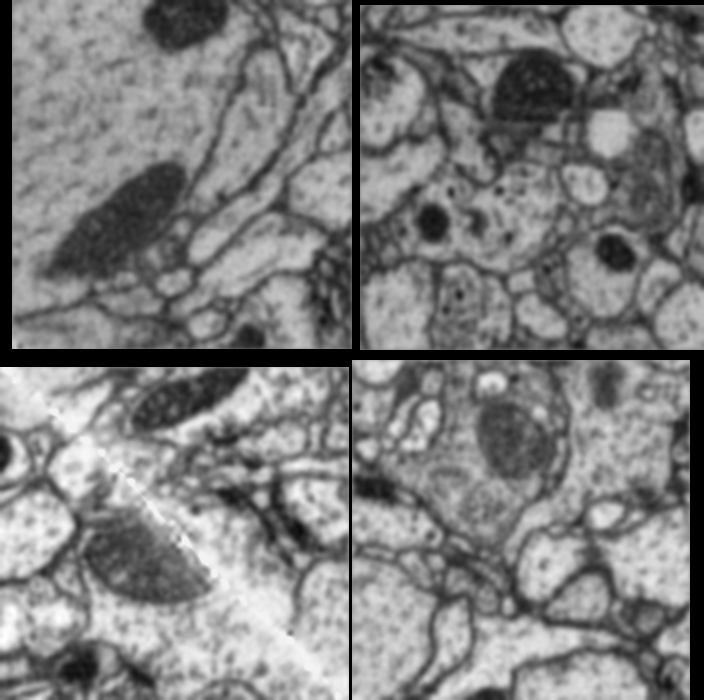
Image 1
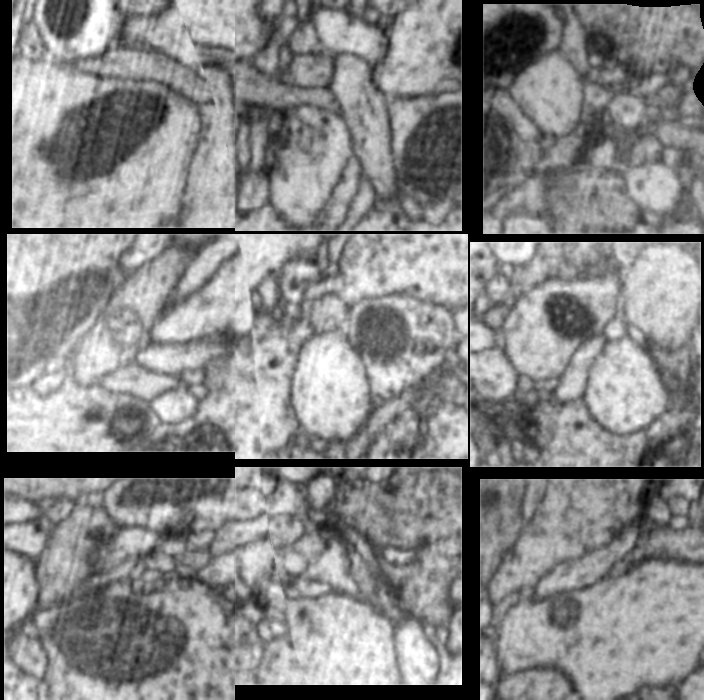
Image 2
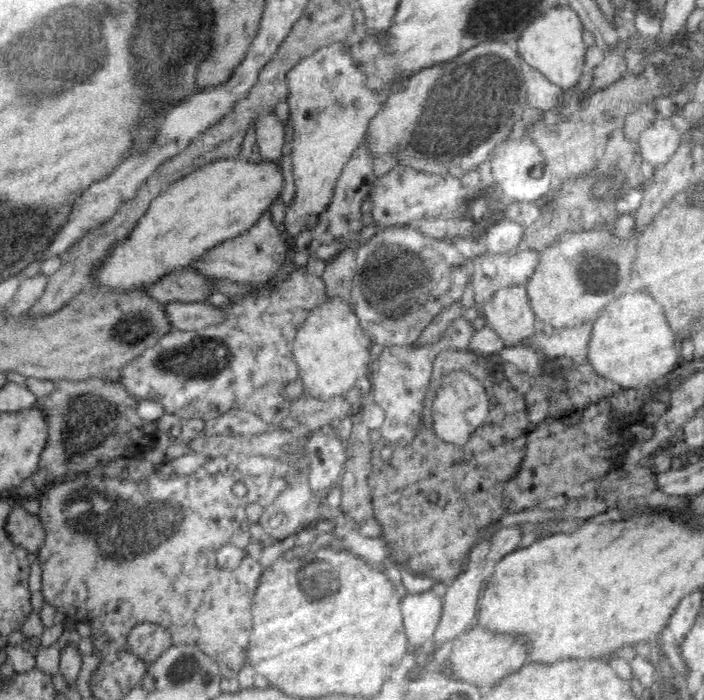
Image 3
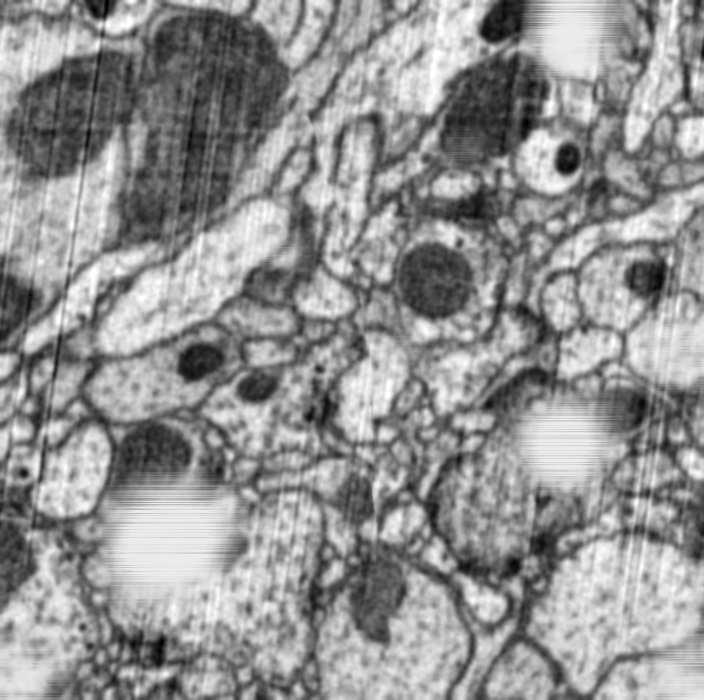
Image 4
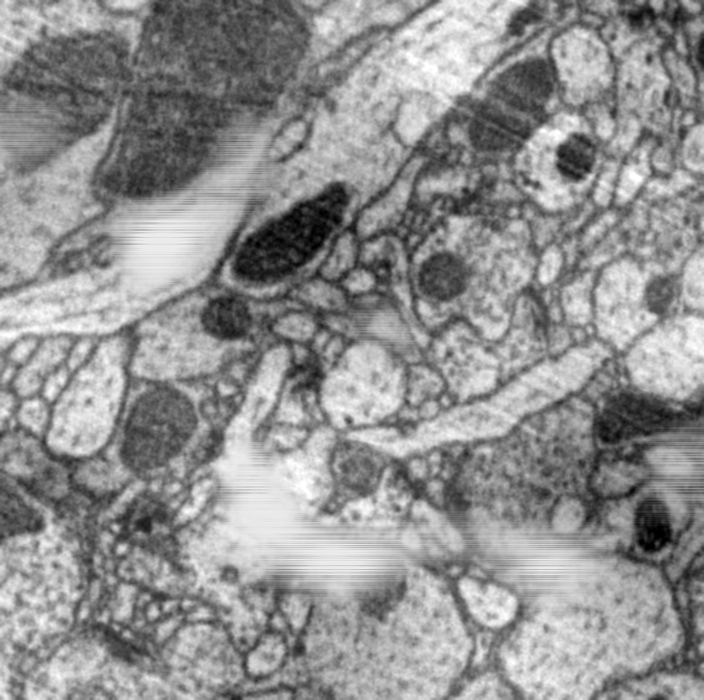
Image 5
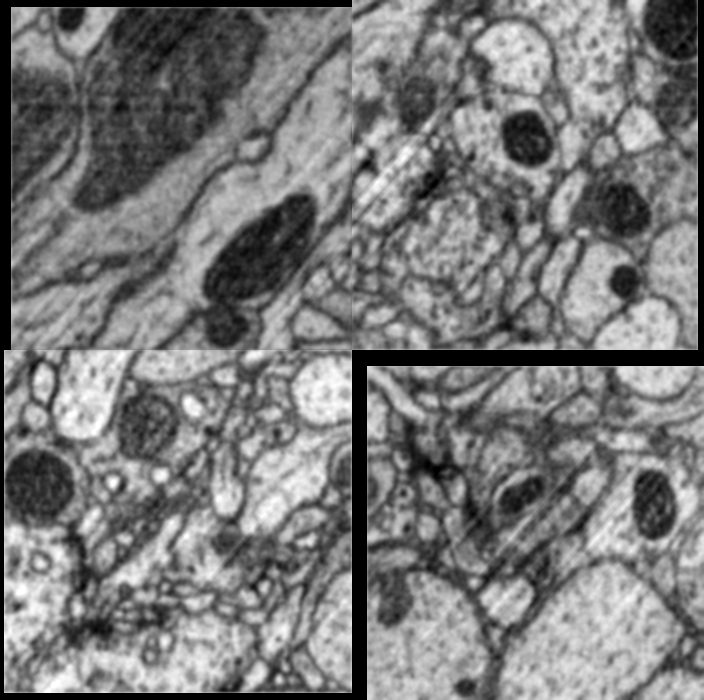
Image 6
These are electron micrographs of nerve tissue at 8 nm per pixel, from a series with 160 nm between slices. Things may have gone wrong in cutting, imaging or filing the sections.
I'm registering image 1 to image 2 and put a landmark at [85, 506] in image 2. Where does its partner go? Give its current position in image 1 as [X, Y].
[119, 417]

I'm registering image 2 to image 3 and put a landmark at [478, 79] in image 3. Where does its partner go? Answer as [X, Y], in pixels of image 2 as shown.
[445, 131]

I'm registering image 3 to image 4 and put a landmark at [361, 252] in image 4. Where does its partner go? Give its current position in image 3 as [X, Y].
[319, 249]

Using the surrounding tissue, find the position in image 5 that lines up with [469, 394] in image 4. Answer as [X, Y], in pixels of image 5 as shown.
[475, 391]

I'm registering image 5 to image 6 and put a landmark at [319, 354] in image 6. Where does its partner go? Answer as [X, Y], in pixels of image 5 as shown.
[336, 367]

